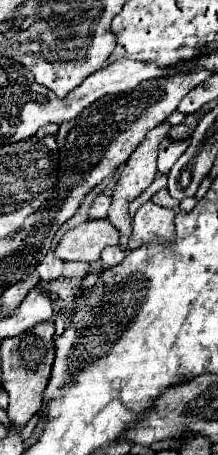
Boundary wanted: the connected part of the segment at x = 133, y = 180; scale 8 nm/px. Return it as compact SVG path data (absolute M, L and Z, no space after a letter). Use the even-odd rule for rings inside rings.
M163 122L161 126L149 130L149 134L145 136L145 142L141 142L141 144L135 148L135 152L129 156L129 160L125 162L123 172L121 172L121 176L119 176L119 182L117 182L117 186L115 186L113 204L111 204L111 210L109 210L109 220L111 220L111 224L121 232L121 242L119 242L119 246L121 246L123 250L127 250L127 240L129 240L129 236L131 236L131 218L129 218L129 214L127 214L127 204L129 204L131 200L135 200L145 188L149 188L151 182L155 180L155 174L157 174L157 152L159 152L161 142L167 138L169 130L171 130L171 124L169 124L169 122Z

